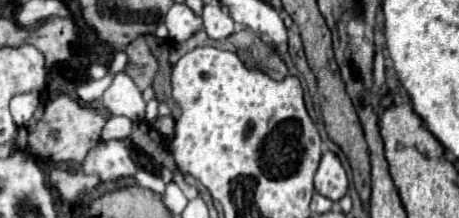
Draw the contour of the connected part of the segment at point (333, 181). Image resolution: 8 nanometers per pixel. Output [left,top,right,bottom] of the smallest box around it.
[315,151,347,201]

